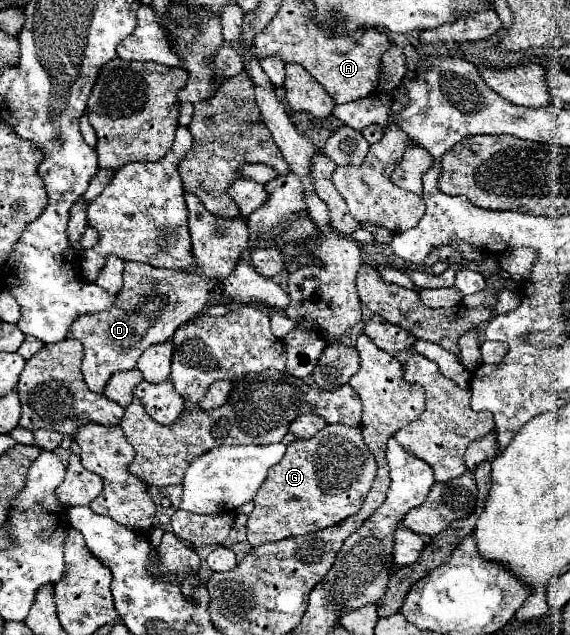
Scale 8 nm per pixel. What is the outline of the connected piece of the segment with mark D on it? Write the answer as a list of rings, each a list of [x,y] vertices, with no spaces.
[[[186,192],[184,198],[188,206],[192,252],[198,260],[198,270],[188,274],[178,270],[152,268],[142,262],[126,262],[124,284],[116,294],[116,302],[104,312],[80,314],[66,334],[66,338],[76,338],[82,342],[82,376],[86,386],[96,394],[102,394],[114,372],[136,368],[140,354],[148,346],[170,340],[178,326],[198,316],[218,286],[218,280],[234,268],[240,254],[248,248],[248,228],[242,218],[222,220],[210,216],[198,196]]]

